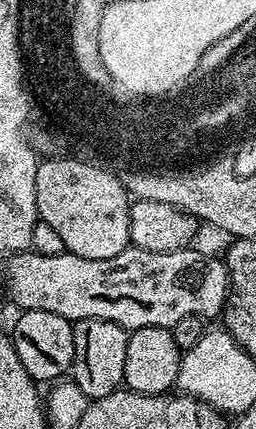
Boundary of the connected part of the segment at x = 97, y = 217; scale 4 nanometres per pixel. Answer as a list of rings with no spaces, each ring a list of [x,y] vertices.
[[[66,157],[42,160],[35,177],[37,213],[45,225],[51,226],[63,242],[64,252],[86,259],[117,257],[129,246],[127,207],[123,191],[112,174],[95,164]]]

